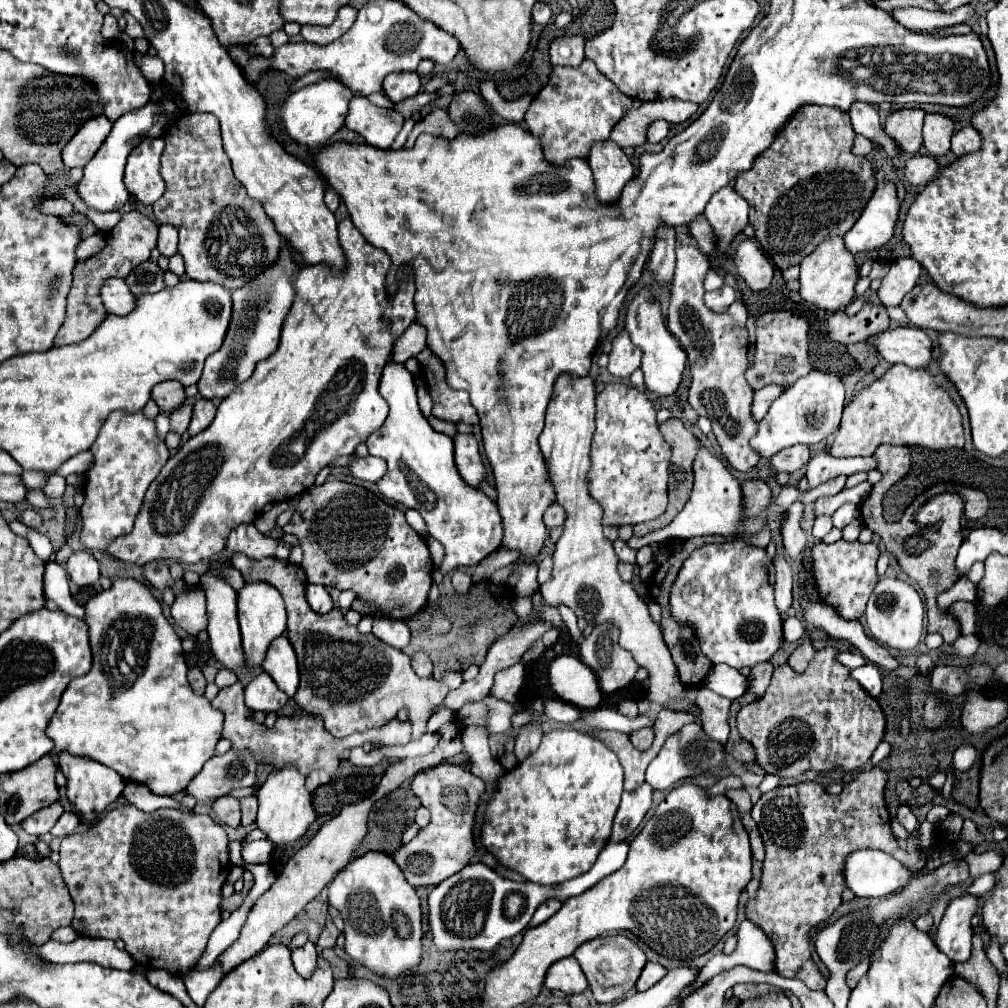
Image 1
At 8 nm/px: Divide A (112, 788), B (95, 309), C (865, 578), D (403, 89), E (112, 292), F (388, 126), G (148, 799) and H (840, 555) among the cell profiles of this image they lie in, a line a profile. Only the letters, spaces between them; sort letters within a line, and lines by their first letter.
A
B
C H
D
E
F
G

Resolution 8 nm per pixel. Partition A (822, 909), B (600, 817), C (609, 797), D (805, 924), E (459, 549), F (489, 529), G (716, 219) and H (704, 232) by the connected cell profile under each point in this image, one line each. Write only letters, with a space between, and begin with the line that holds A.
A D
B C
E F
G
H

